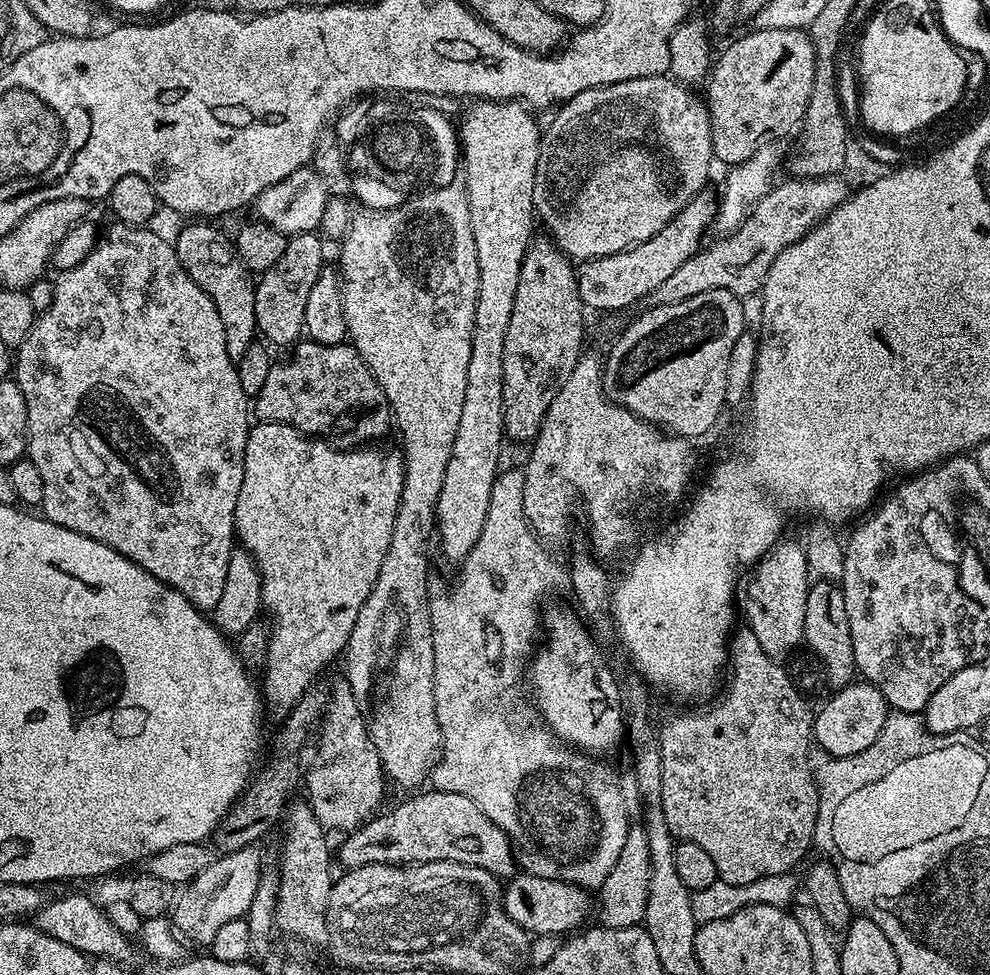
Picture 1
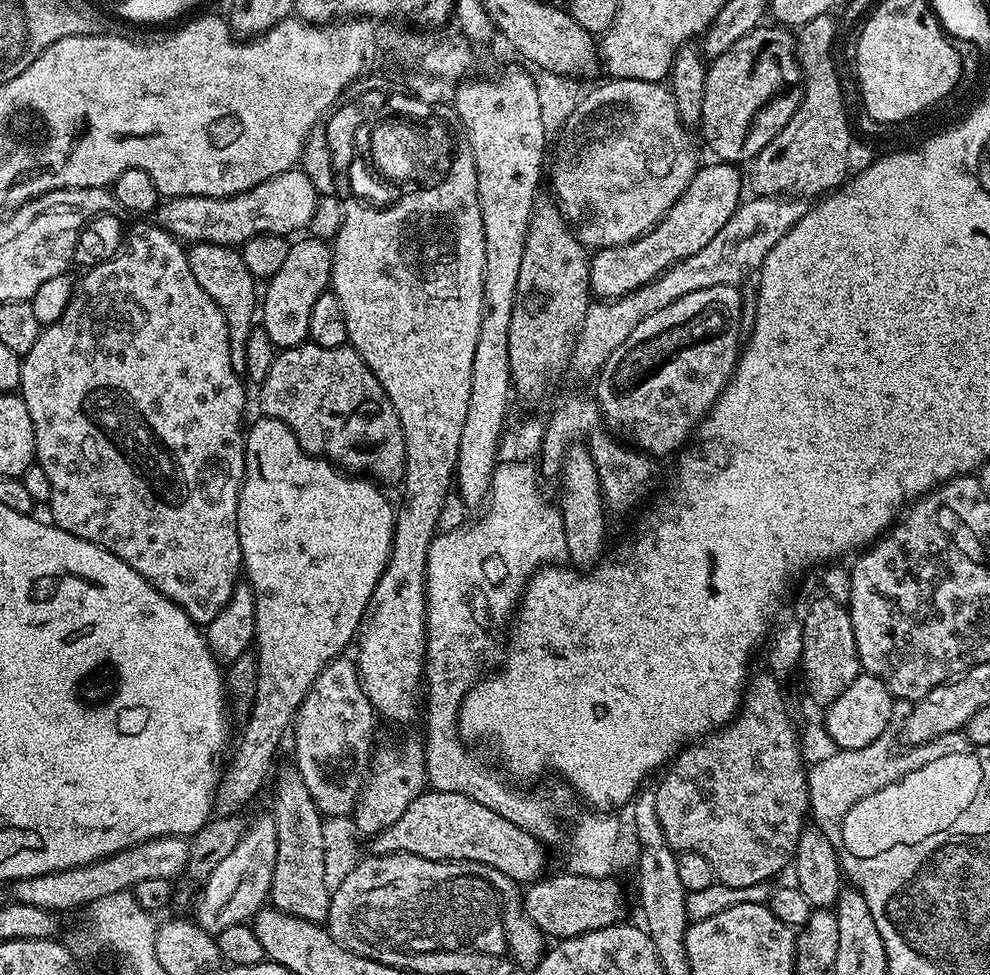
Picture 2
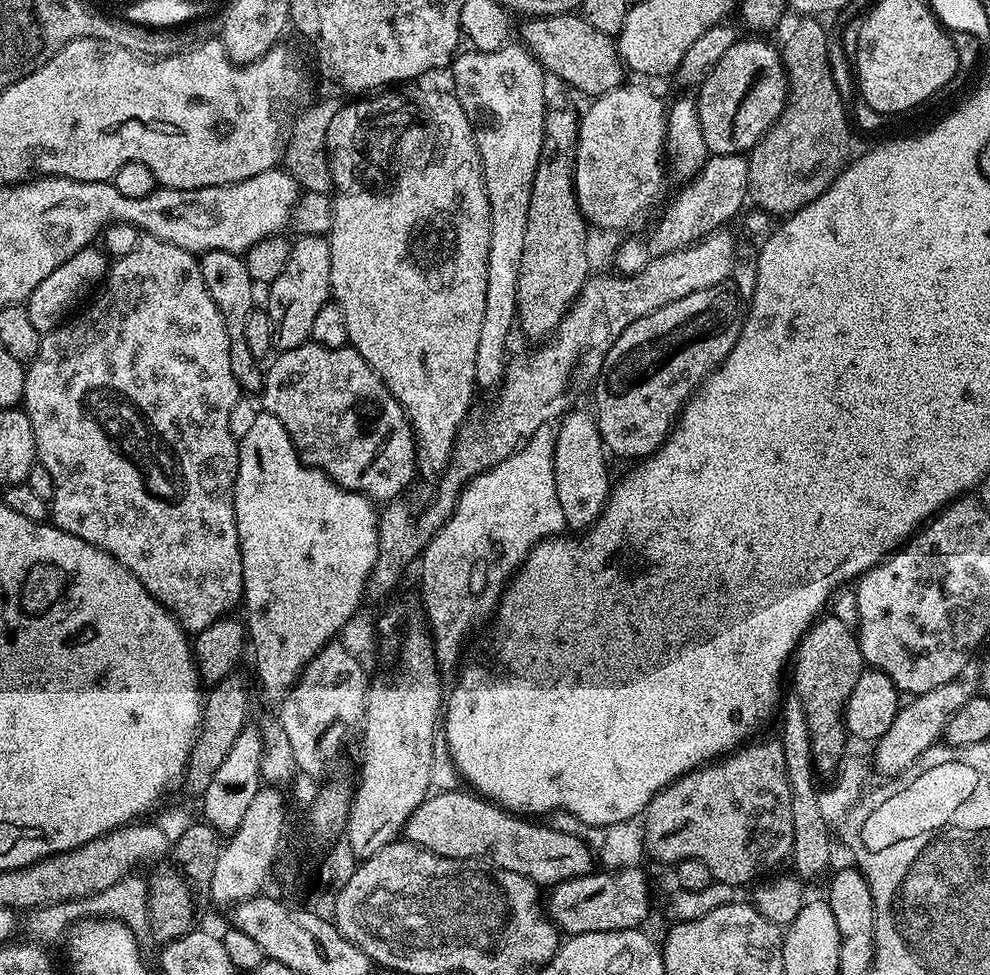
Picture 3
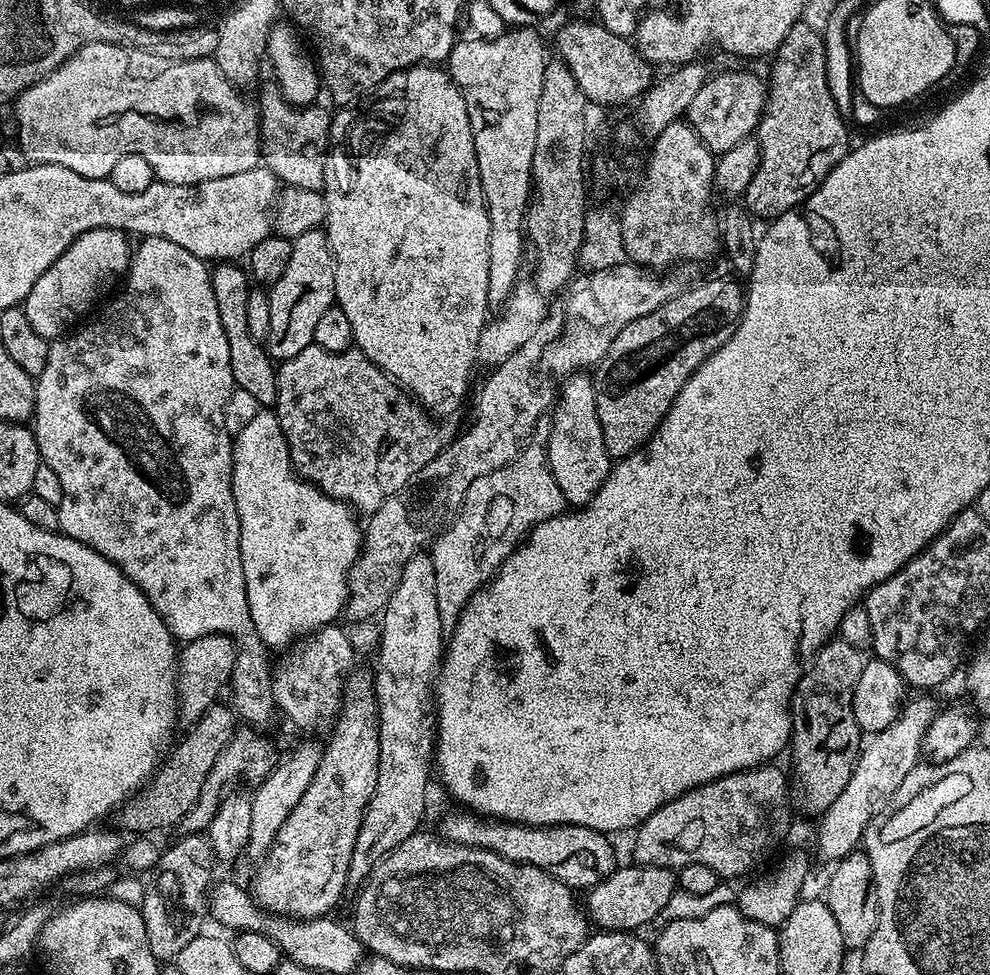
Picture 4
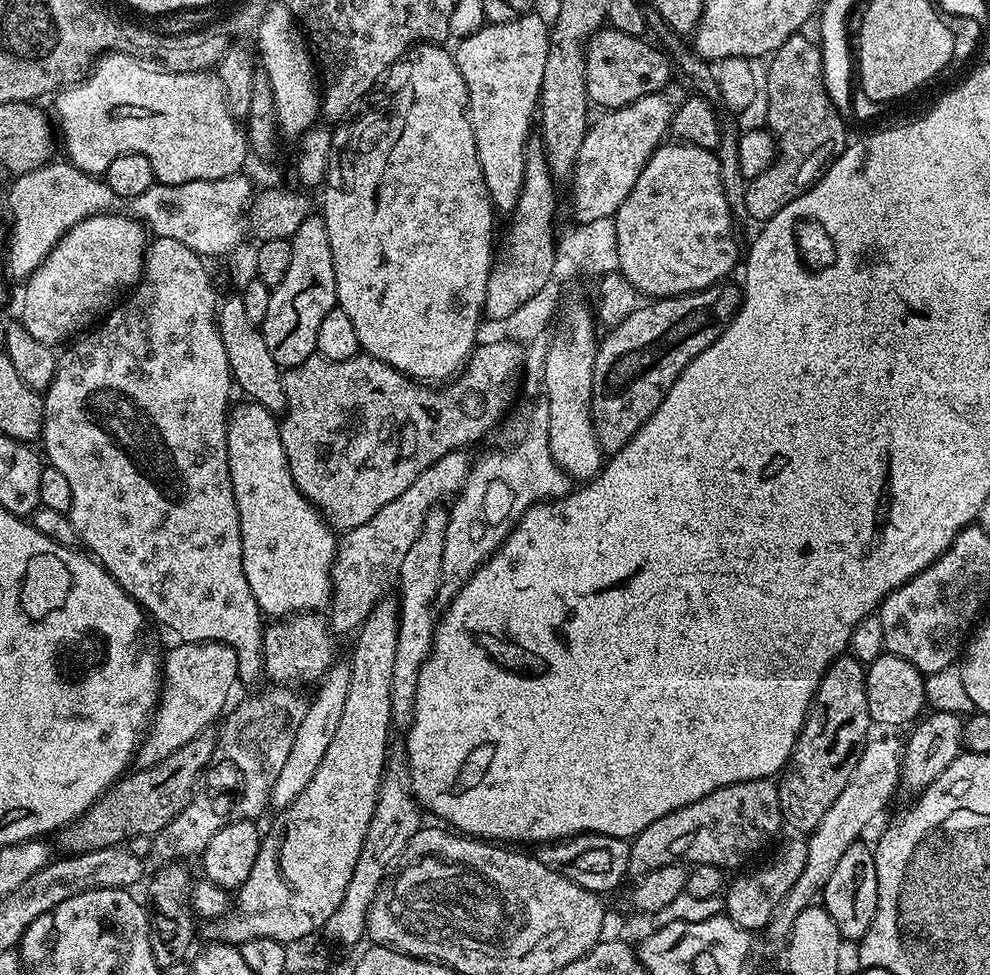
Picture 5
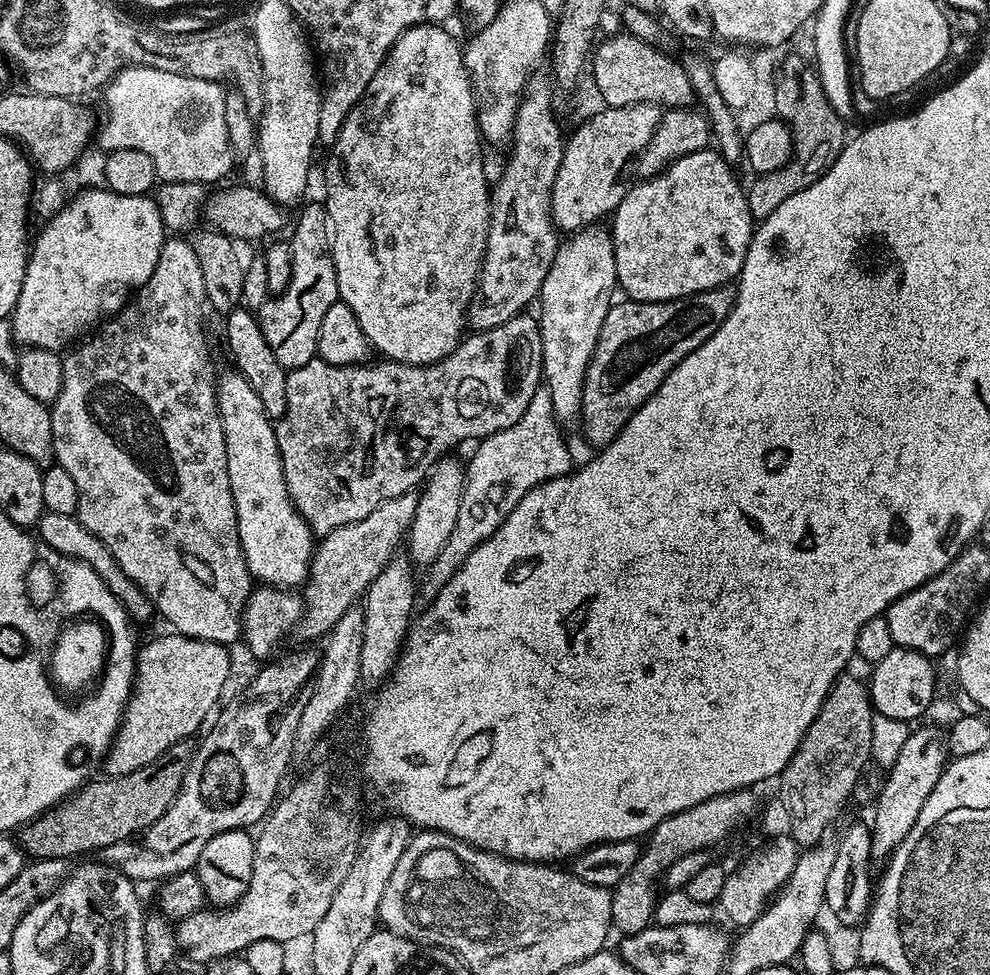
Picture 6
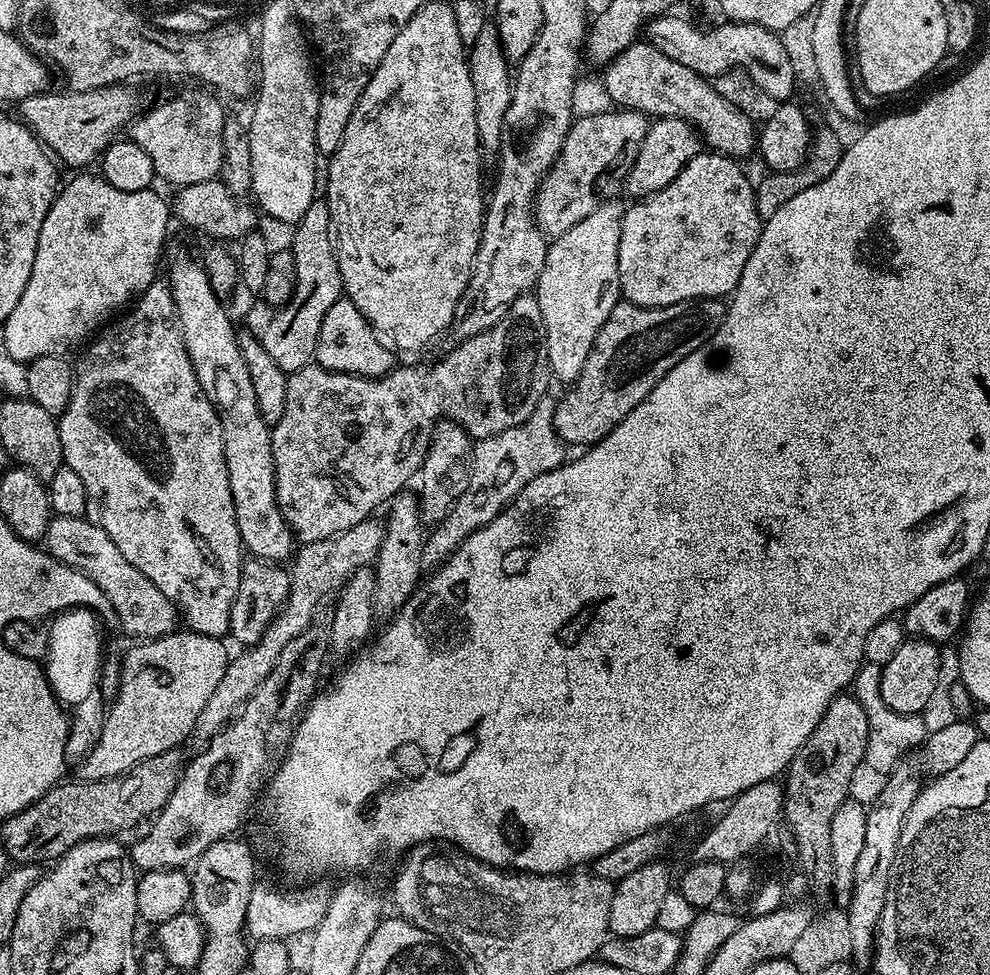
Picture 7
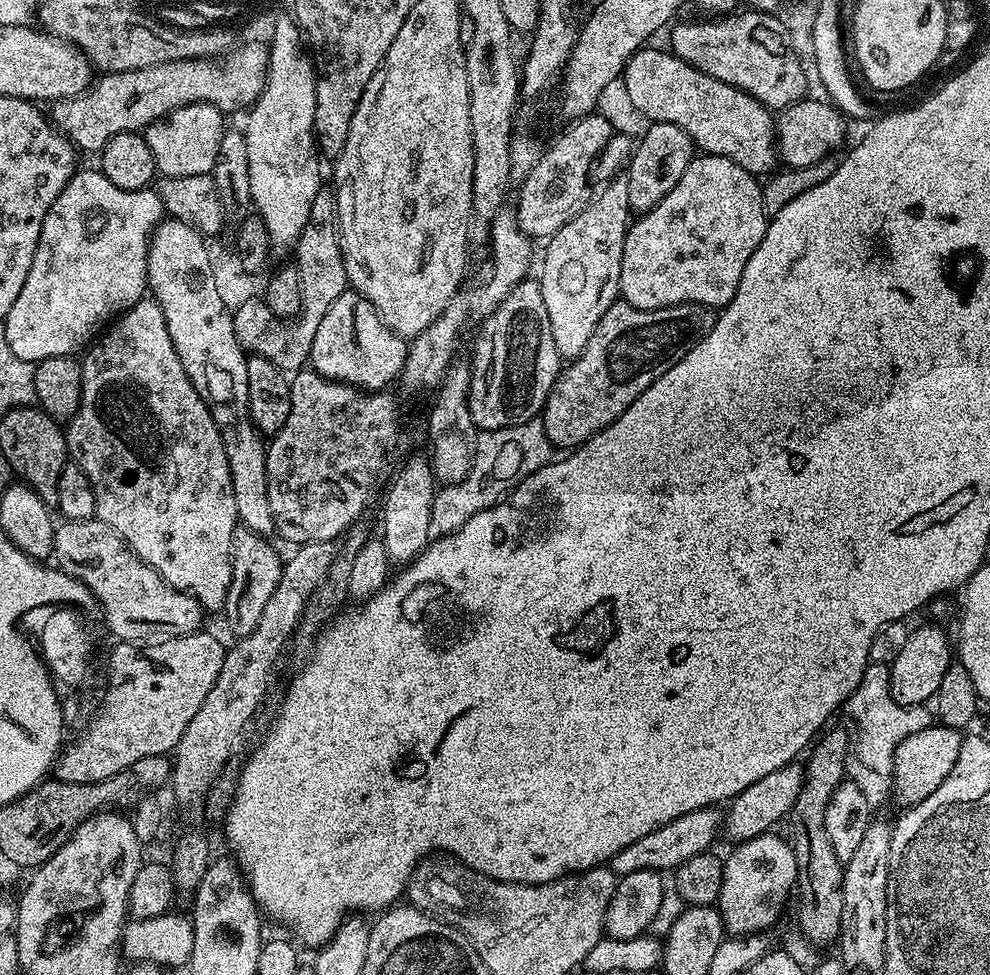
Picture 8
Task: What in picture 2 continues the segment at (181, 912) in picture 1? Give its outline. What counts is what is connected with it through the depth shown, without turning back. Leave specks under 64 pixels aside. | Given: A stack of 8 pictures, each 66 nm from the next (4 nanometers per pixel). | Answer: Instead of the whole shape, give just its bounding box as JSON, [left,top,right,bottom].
[194,814,278,933]

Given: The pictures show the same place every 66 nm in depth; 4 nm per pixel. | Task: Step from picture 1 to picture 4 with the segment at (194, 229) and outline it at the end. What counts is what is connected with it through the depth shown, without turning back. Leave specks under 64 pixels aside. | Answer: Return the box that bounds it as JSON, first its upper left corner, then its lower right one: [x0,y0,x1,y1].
[211,262,276,406]

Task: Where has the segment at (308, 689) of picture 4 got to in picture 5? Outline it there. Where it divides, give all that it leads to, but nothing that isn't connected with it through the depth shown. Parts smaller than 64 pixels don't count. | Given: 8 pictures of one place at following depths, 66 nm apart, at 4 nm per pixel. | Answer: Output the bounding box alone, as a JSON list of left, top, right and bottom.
[264,614,337,686]

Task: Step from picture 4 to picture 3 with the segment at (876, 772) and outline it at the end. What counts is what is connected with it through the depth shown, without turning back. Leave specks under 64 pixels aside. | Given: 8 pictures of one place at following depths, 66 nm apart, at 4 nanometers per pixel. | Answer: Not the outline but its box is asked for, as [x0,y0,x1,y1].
[874,678,974,776]

